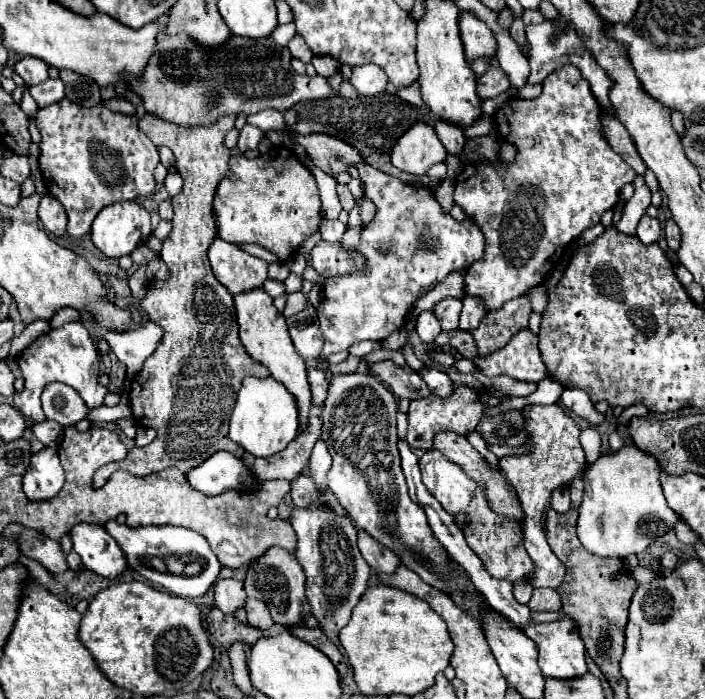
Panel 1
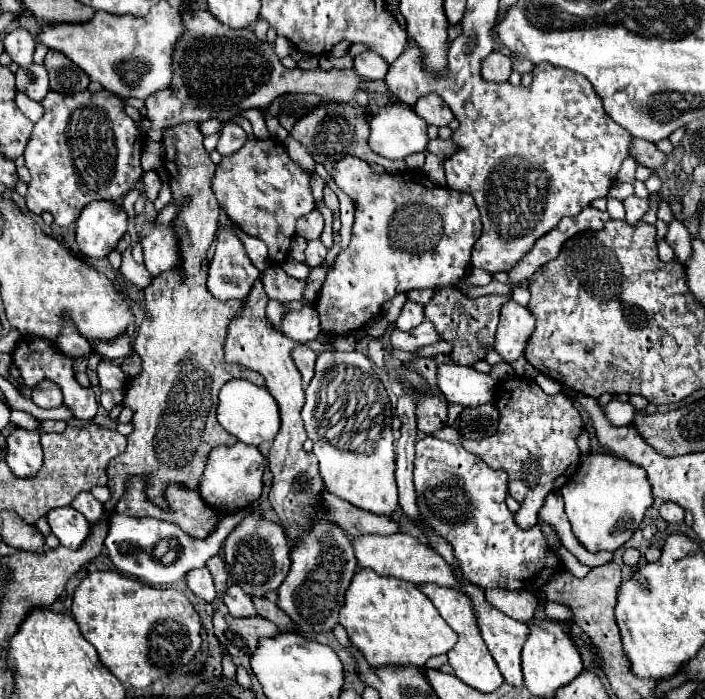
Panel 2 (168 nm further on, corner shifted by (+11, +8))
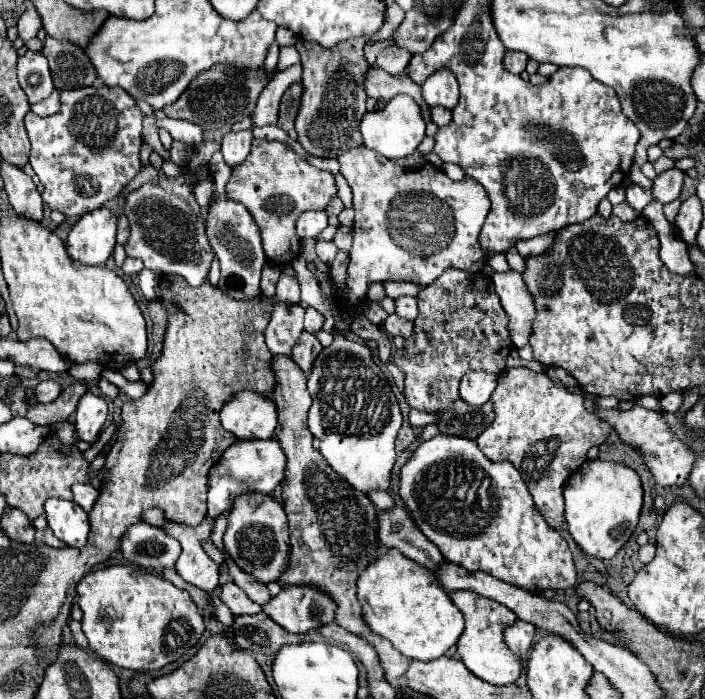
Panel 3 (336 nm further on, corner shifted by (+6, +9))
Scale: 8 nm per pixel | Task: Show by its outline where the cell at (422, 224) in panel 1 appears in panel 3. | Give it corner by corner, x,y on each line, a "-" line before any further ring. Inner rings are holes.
366,147
350,149
338,161
340,173
354,193
356,211
346,281
348,295
338,299
344,315
350,315
366,299
366,289
372,281
410,281
424,287
450,267
468,273
482,271
486,257
478,245
478,235
488,215
490,199
478,181
470,177
452,181
430,163
420,169
402,169

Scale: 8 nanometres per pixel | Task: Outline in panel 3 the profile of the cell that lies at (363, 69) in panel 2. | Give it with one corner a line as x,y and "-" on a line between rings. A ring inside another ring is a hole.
394,45
394,47
386,47
386,49
378,55
376,65
378,65
380,69
392,73
392,75
400,75
400,73
406,71
406,67
408,67
408,63
410,63
410,57
412,57
410,51

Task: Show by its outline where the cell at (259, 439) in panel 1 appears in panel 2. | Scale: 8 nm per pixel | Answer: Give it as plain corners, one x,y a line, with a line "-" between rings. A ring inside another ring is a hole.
229,380
219,392
217,420
229,434
233,434
243,444
259,446
261,442
271,442
277,436
279,406
265,386
251,384
249,380

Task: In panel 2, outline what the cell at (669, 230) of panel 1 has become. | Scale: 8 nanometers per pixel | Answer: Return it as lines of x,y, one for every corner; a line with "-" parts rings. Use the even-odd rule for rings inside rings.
671,220
667,224
667,234
665,234
665,242
673,248
675,256
685,264
689,260
689,236
687,236
687,230
685,226
681,226
681,222
677,220

